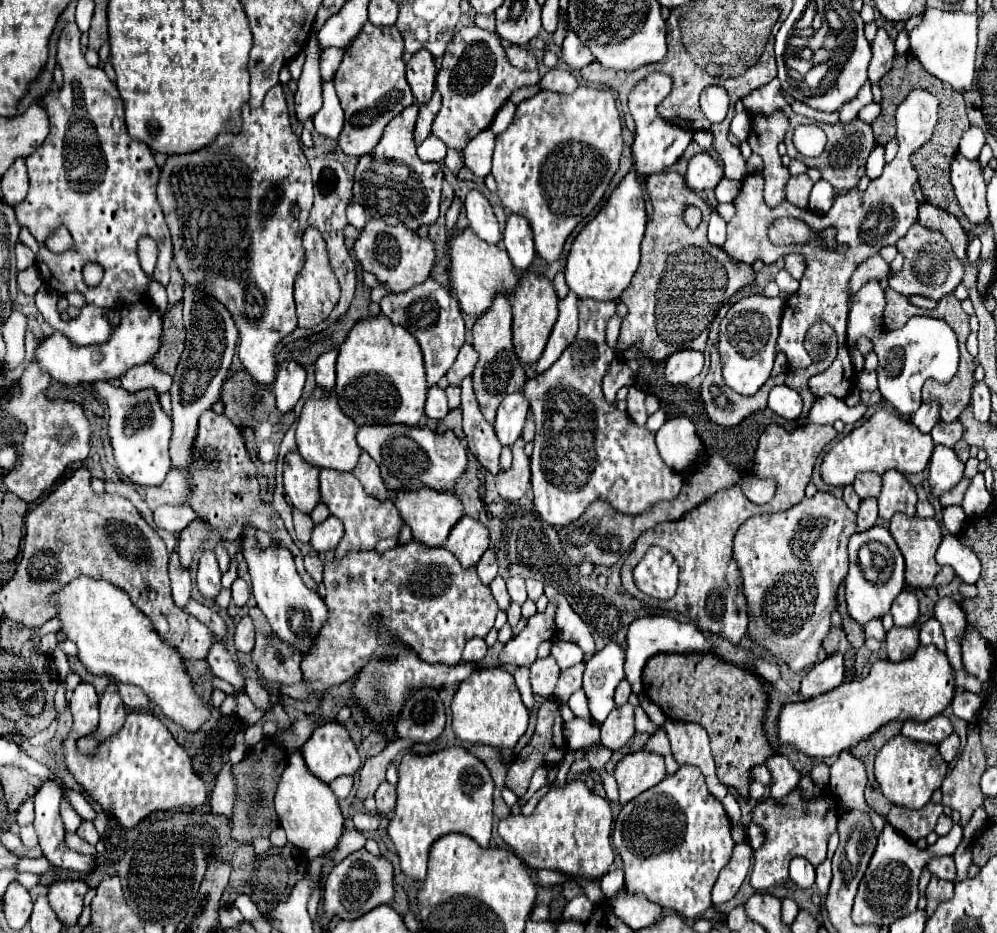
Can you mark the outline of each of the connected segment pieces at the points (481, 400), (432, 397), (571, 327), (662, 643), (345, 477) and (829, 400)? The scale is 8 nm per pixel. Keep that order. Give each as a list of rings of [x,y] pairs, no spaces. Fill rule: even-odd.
[[[498,293],[494,297],[490,309],[476,319],[472,333],[474,333],[472,345],[478,353],[478,363],[476,363],[474,373],[472,373],[474,393],[476,393],[478,405],[486,417],[486,421],[492,423],[496,417],[496,409],[498,409],[500,401],[510,393],[522,391],[526,381],[528,381],[524,367],[522,367],[522,363],[514,351],[514,345],[512,345],[511,296],[506,295],[506,293]]]
[[[432,385],[428,389],[428,399],[426,399],[426,415],[430,419],[442,419],[446,417],[448,413],[448,401],[446,401],[446,393],[438,387],[438,385]]]
[[[570,291],[564,299],[558,301],[558,321],[550,333],[546,349],[542,357],[534,363],[534,371],[544,373],[560,355],[562,351],[574,341],[578,331],[578,297]]]
[[[642,617],[634,619],[626,633],[626,679],[632,685],[632,691],[638,695],[642,691],[642,669],[650,657],[656,653],[690,653],[690,651],[710,651],[712,643],[708,637],[698,631],[692,623],[680,623],[672,617]]]
[[[320,469],[320,493],[322,493],[322,503],[344,525],[344,535],[342,535],[342,539],[336,547],[336,555],[334,555],[336,561],[344,559],[350,551],[374,549],[380,539],[398,537],[402,531],[404,523],[400,521],[400,515],[396,513],[392,499],[380,501],[372,495],[366,495],[360,481],[356,481],[356,477],[352,473],[336,471],[336,469]]]
[[[824,395],[814,401],[804,423],[818,423],[818,425],[830,423],[832,425],[836,419],[842,419],[844,423],[856,423],[864,413],[866,413],[866,405],[862,403],[856,407],[848,407],[848,405],[842,405],[842,401],[836,401],[834,395]]]

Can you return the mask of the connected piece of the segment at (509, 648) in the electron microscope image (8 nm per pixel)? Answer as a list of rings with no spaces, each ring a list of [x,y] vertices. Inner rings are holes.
[[[550,603],[544,613],[536,613],[528,619],[528,625],[520,631],[520,635],[512,637],[504,645],[498,657],[498,665],[512,665],[512,667],[530,667],[538,657],[538,645],[554,635],[554,621],[552,621],[554,605]]]

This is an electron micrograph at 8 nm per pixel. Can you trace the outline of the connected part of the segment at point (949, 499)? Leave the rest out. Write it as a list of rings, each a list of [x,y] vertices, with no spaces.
[[[966,477],[966,479],[962,479],[960,481],[960,485],[956,485],[956,489],[952,491],[952,493],[946,493],[946,497],[942,497],[940,499],[940,505],[962,505],[962,499],[964,499],[964,493],[966,493],[966,489],[970,487],[970,479]]]

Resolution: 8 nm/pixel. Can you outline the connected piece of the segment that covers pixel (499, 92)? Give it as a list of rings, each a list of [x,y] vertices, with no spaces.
[[[464,27],[450,41],[436,77],[436,87],[442,93],[442,107],[434,119],[432,133],[448,147],[462,149],[478,131],[490,127],[496,111],[516,89],[538,81],[538,73],[524,73],[508,63],[496,33],[480,27]]]

